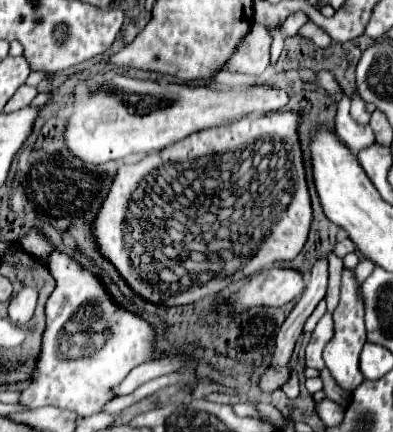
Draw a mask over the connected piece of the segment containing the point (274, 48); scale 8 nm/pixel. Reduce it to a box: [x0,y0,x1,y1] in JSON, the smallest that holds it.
[270,27,285,65]

